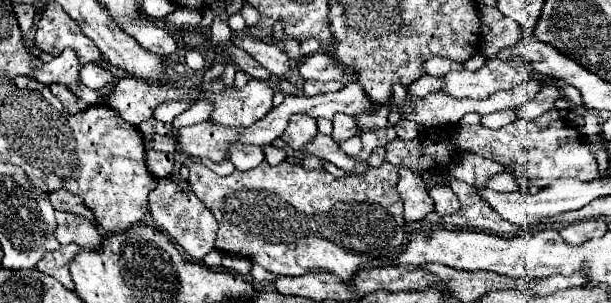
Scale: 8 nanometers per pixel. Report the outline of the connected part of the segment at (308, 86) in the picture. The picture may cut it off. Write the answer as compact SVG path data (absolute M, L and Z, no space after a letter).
M306 80L303 83L302 92L303 95L307 95L307 97L313 97L317 94L326 93L326 92L337 92L341 90L344 85L338 81L313 81Z

